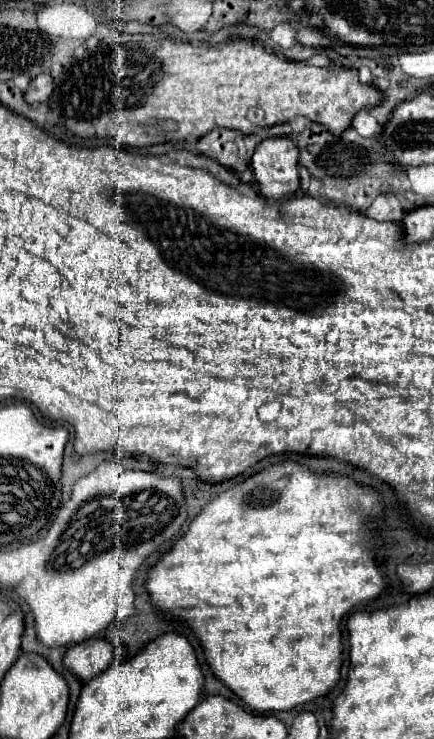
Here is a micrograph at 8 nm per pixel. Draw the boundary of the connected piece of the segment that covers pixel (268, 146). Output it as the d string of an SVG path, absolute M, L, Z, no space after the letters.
M286 137L262 141L252 155L250 167L258 193L266 199L284 199L298 191L298 147Z

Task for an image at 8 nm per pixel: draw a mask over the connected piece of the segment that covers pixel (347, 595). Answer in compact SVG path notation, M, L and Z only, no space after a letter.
M286 461L284 465L270 465L262 471L254 473L246 481L238 483L236 487L220 493L216 499L212 499L198 517L192 519L188 531L174 543L172 549L168 549L154 567L148 569L146 577L146 593L150 597L150 603L158 609L158 613L166 619L180 621L192 629L192 633L198 637L206 663L214 677L222 681L230 691L234 691L252 711L266 713L266 711L286 711L300 703L312 701L316 697L326 695L338 681L340 665L342 665L342 641L340 641L340 621L342 617L356 605L372 601L380 595L380 591L386 587L382 565L374 559L374 549L370 543L372 525L370 519L378 517L382 513L382 505L378 499L378 493L374 489L364 489L358 483L354 483L348 477L338 475L316 475L304 465Z

